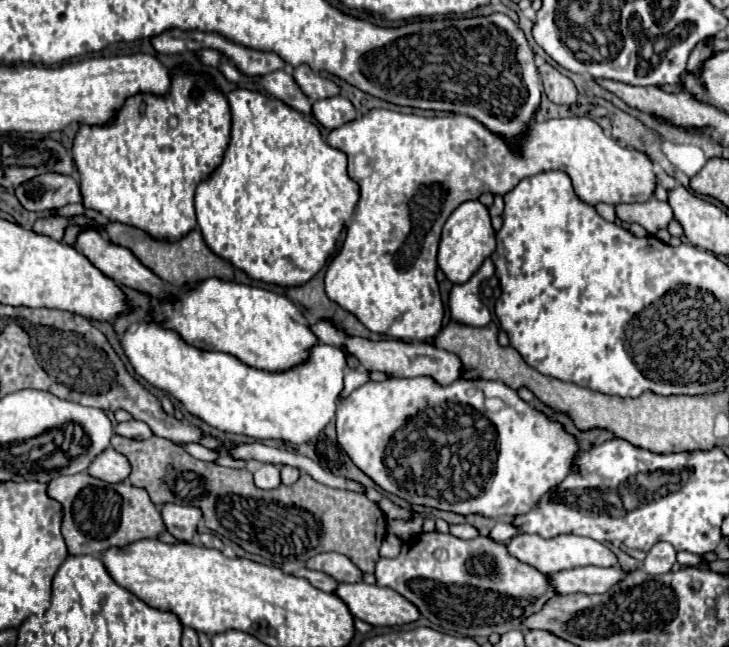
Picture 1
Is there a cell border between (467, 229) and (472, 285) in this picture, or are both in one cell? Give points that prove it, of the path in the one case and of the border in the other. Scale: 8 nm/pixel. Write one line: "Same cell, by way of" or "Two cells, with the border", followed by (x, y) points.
Two cells, with the border (454, 284), (468, 281), (483, 265), (483, 262), (487, 258), (491, 258)

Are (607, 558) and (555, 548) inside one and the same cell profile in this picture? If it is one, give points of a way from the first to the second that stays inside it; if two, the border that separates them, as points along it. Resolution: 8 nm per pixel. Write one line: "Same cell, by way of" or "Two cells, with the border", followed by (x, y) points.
Same cell, by way of (582, 544)

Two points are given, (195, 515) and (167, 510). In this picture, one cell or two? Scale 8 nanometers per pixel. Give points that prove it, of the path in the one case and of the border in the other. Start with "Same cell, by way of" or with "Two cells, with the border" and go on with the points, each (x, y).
Same cell, by way of (181, 512)

